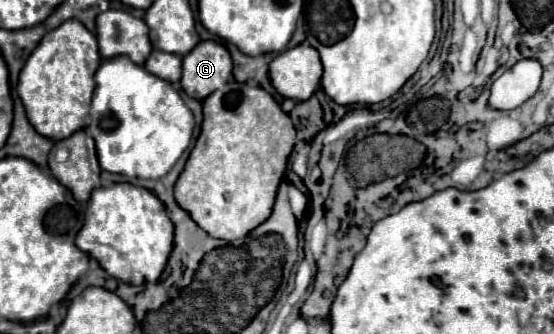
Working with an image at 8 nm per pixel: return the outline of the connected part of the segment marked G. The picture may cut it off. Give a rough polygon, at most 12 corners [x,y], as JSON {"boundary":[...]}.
{"boundary":[[199,42],[183,56],[181,88],[201,102],[229,80],[223,44]]}

